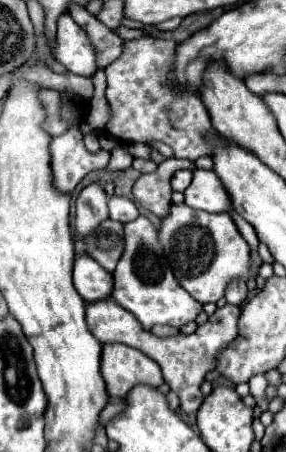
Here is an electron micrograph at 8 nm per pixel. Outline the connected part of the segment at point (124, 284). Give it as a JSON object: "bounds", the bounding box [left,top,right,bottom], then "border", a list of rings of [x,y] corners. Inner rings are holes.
{"bounds":[112,215,202,329],"border":[[[144,215],[124,225],[124,253],[114,271],[112,299],[130,311],[144,325],[144,329],[150,329],[156,323],[182,327],[184,323],[194,321],[202,311],[202,305],[192,299],[188,291],[184,291],[176,281],[158,241],[158,231]]]}

